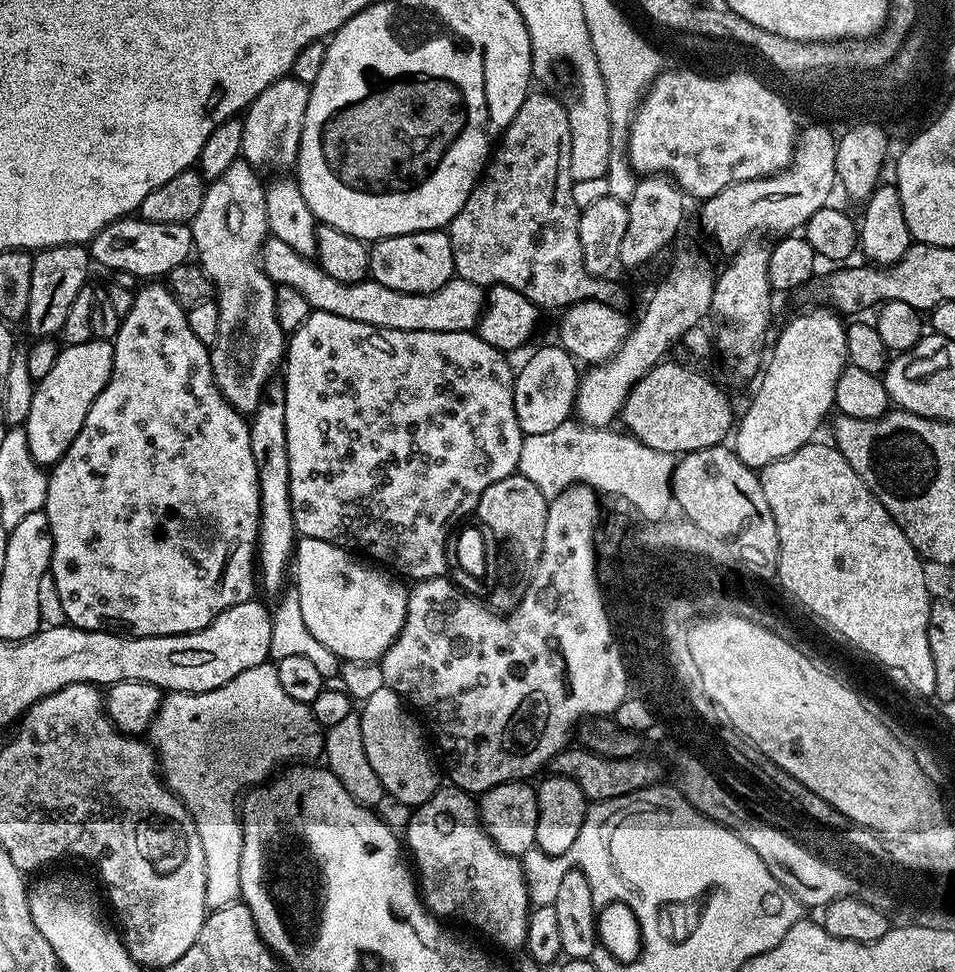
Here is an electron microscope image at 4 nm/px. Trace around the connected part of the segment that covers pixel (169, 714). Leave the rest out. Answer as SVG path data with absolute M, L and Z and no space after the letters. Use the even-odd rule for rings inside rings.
M272 662L242 670L238 678L230 678L230 682L226 682L226 686L218 690L167 693L152 723L150 743L158 753L158 767L164 783L184 801L192 821L196 823L198 838L202 840L206 858L206 905L209 909L230 906L240 900L238 862L242 854L242 830L238 797L242 790L265 783L277 769L289 762L311 761L308 759L318 755L324 748L325 765L338 777L357 803L376 808L386 796L381 780L374 773L366 756L359 713L347 715L337 725L323 732L311 707L302 702L294 702L294 698L290 698L290 694L282 690L282 682L278 682L278 670Z

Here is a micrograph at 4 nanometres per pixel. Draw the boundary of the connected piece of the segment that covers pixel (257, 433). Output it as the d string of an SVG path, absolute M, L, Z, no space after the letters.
M273 378L268 381L259 406L251 413L248 433L250 454L254 454L254 466L258 470L260 487L259 551L280 552L283 548L291 549L298 533L296 523L292 520L290 506L290 460L286 450L286 398L283 383L279 379Z

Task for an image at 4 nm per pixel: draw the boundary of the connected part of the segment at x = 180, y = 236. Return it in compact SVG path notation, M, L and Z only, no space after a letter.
M132 214L110 222L90 241L91 259L97 265L111 271L128 270L138 278L167 277L174 266L185 263L193 252L192 229L188 224L146 222Z

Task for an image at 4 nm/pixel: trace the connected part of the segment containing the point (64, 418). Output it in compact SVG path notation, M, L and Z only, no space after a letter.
M87 340L81 344L69 344L61 347L50 374L37 383L34 390L34 402L30 402L30 414L23 424L23 430L29 440L29 450L34 462L41 466L51 466L59 462L62 454L78 438L78 430L90 414L90 406L106 386L112 373L114 350L111 340Z

